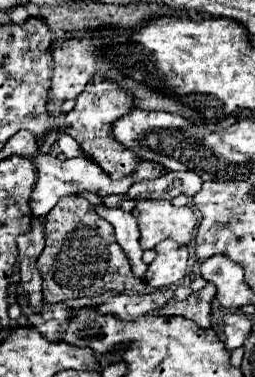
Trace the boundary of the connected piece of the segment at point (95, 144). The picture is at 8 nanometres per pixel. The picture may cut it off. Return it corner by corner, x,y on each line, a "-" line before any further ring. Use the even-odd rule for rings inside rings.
91,77
85,91
77,97
77,105
73,111
65,115
65,133
71,135
83,149
85,157
97,161
97,165
111,175
111,179
123,179
139,167
141,159
131,153
127,147
123,147
113,137
113,123
121,119
123,115
131,113
135,109
135,99
131,93
123,91
115,81
103,79
103,77

